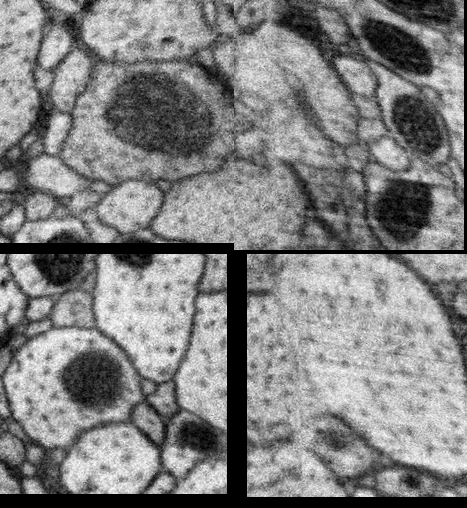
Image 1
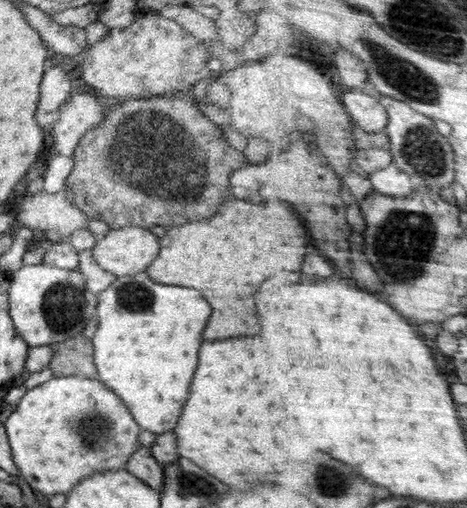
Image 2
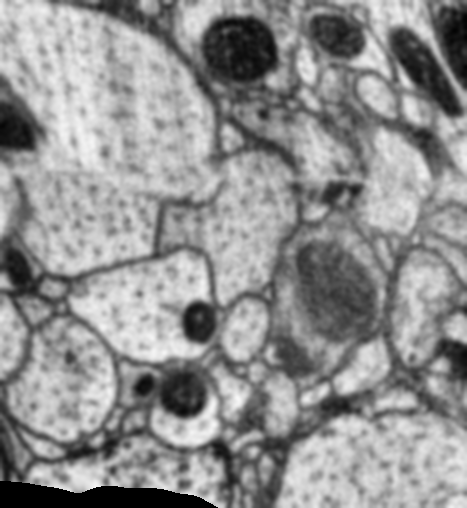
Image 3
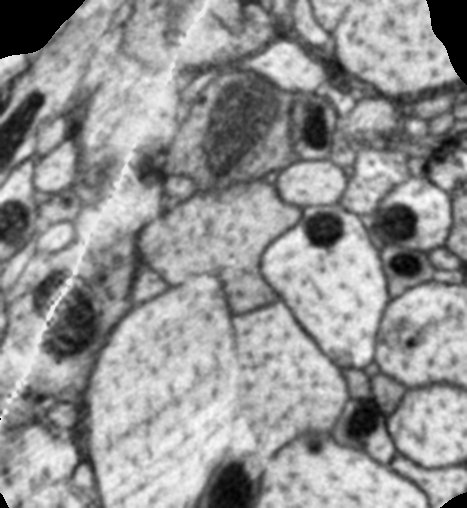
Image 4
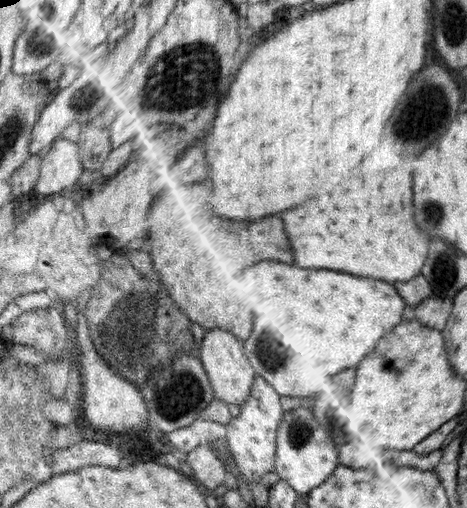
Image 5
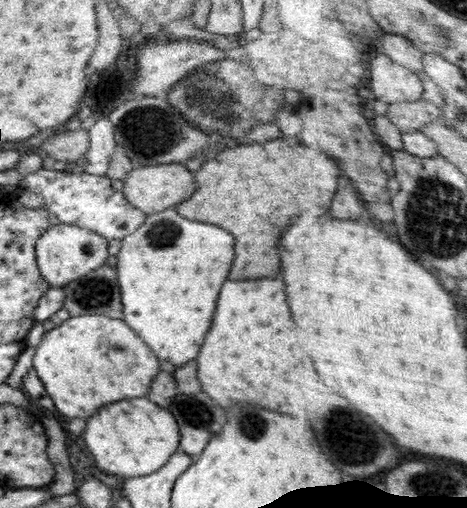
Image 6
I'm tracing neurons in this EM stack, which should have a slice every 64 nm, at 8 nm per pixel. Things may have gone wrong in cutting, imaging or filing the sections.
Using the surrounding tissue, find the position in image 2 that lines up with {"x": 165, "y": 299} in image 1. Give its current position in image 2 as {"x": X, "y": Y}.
{"x": 169, "y": 349}

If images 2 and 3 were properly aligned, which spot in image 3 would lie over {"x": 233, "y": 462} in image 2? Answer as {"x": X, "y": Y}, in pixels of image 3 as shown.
{"x": 37, "y": 223}

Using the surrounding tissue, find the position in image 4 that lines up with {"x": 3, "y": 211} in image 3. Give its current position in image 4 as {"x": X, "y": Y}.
{"x": 313, "y": 460}

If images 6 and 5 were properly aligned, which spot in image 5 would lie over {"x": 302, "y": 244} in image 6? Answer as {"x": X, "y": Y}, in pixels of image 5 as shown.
{"x": 239, "y": 201}

